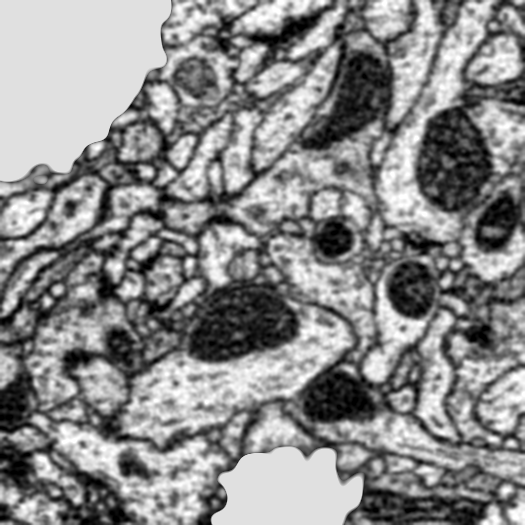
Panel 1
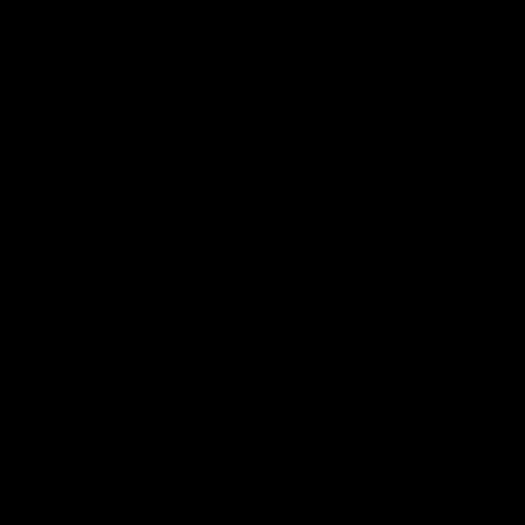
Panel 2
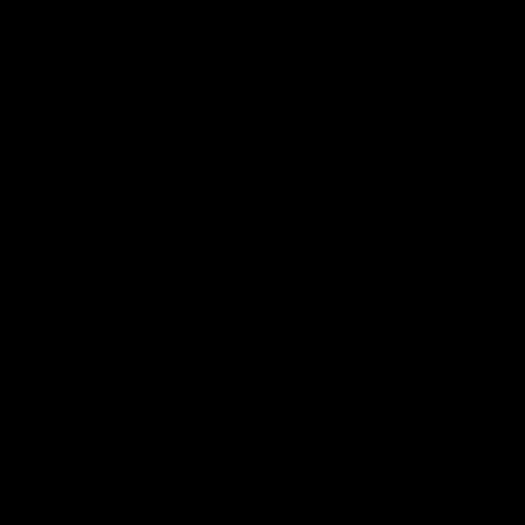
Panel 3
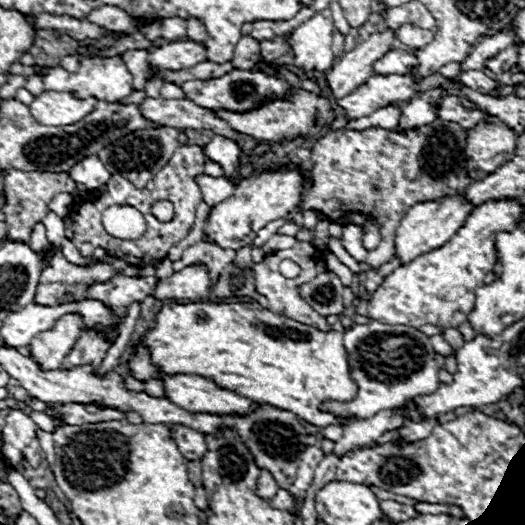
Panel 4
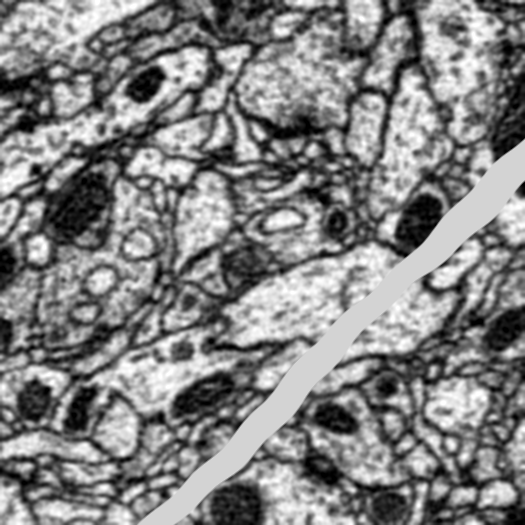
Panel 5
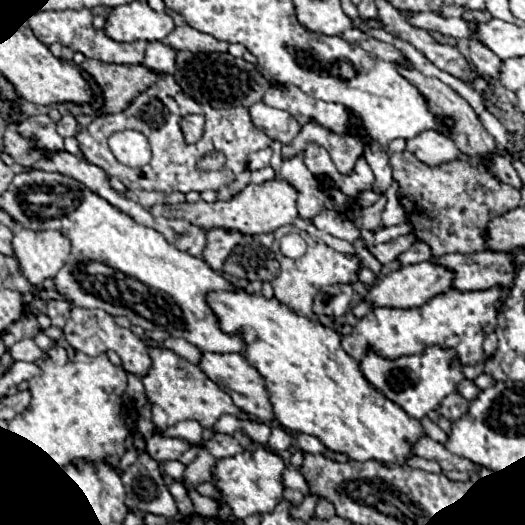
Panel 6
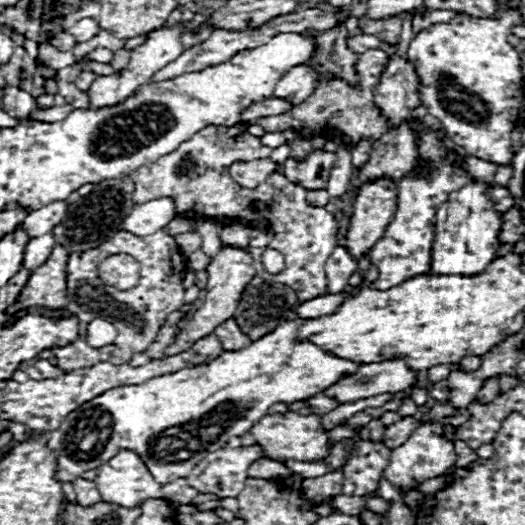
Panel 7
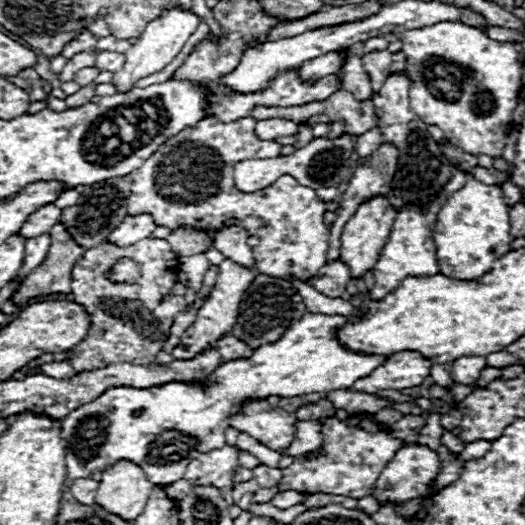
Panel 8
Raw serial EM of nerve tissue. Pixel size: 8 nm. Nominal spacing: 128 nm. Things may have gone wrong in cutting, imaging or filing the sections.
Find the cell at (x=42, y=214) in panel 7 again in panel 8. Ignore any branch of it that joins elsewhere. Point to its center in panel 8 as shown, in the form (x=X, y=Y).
(x=41, y=222)

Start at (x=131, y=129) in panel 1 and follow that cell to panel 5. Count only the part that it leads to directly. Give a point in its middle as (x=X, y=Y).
(x=159, y=19)

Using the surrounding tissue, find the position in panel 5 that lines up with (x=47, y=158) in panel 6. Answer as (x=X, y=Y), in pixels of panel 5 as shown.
(x=39, y=390)

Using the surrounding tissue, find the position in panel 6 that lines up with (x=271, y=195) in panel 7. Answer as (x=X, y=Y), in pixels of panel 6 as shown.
(x=344, y=203)

